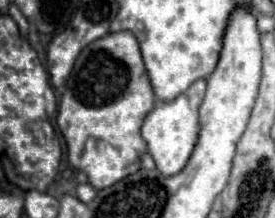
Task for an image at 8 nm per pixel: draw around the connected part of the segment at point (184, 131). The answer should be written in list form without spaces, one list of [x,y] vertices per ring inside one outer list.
[[[197,80],[187,92],[179,94],[171,102],[159,102],[143,120],[141,126],[141,136],[147,142],[147,148],[157,164],[157,170],[163,172],[165,176],[177,174],[189,160],[195,142],[197,142],[197,132],[199,132],[199,120],[197,120],[197,110],[205,98],[205,80]]]

